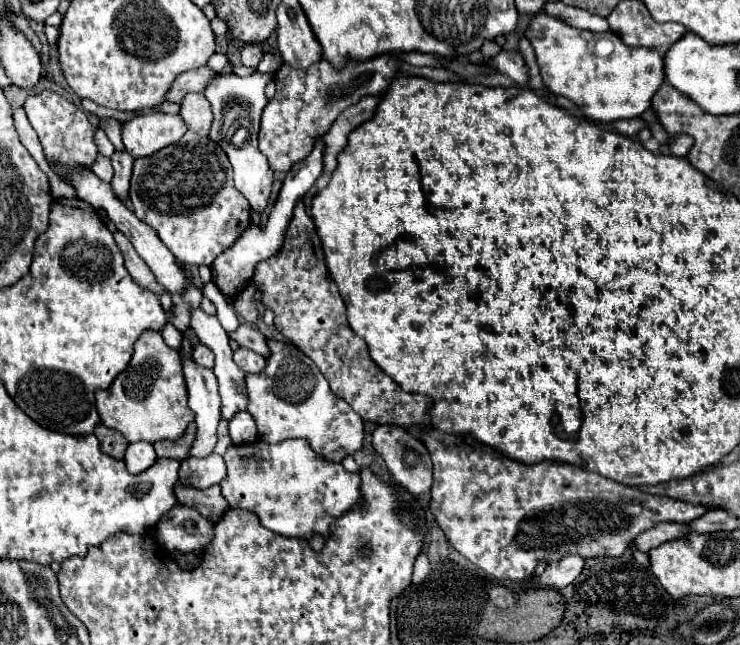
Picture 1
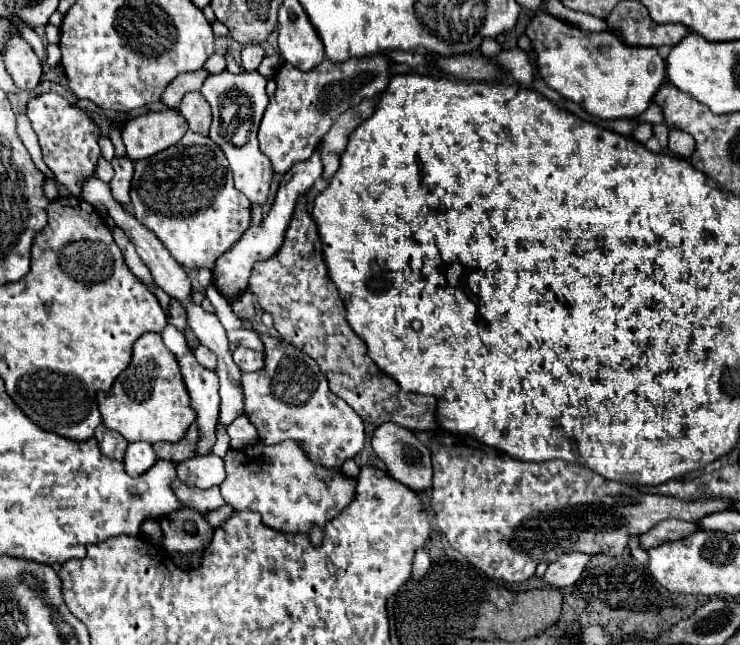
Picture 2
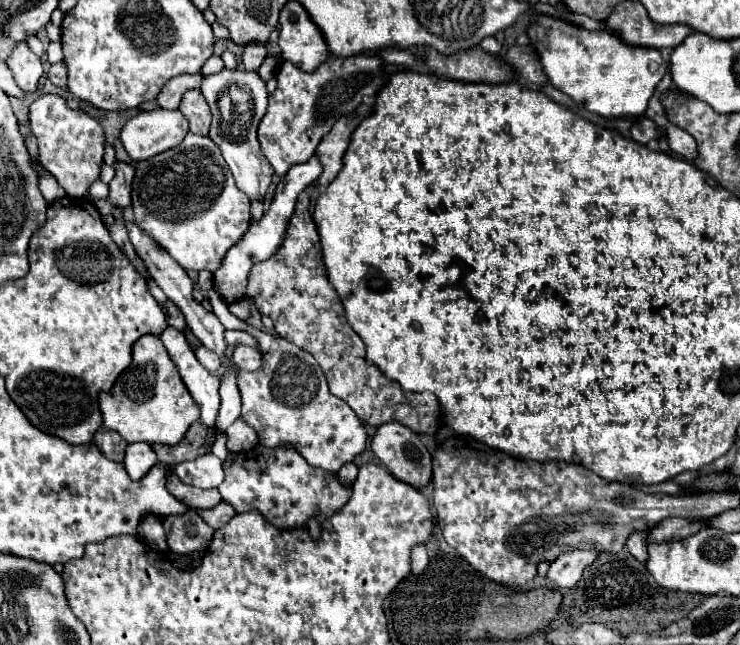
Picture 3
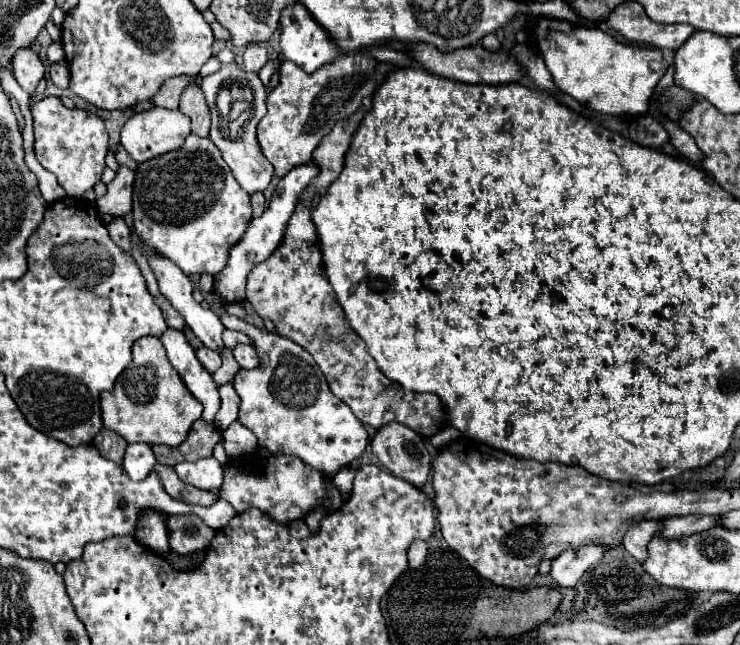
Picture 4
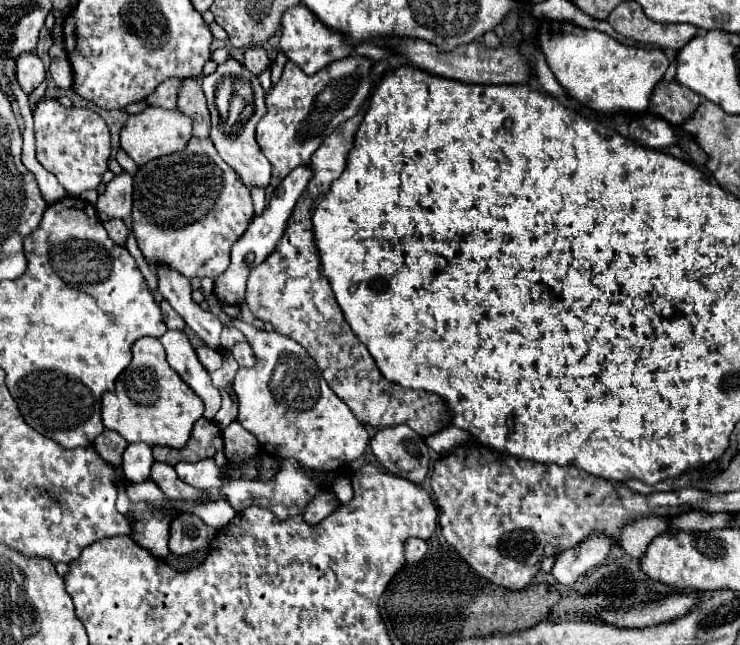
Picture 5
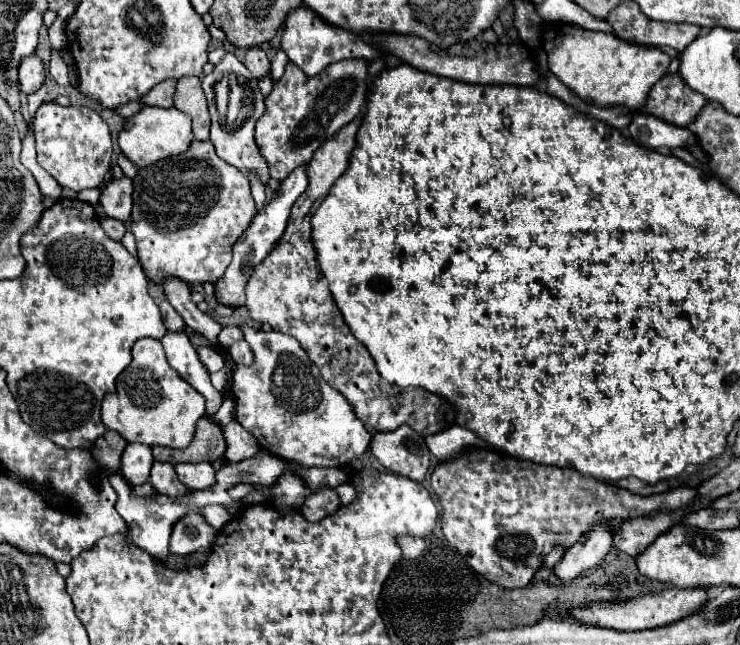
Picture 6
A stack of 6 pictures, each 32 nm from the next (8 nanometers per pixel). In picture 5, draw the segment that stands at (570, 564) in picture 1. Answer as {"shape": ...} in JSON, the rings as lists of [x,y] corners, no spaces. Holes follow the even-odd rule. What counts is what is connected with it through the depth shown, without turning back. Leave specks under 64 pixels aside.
{"shape":[[[596,532],[590,538],[586,538],[582,544],[578,544],[570,550],[564,550],[556,560],[552,574],[560,584],[572,586],[578,580],[578,576],[582,576],[586,570],[598,566],[608,556],[610,548],[612,548],[610,538]]]}

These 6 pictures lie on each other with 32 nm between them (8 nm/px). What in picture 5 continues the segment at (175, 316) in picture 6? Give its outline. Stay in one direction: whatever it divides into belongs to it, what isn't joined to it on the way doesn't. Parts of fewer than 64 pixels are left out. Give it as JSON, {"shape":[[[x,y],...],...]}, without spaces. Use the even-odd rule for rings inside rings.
{"shape":[[[162,300],[160,302],[160,308],[162,308],[162,316],[164,316],[164,324],[170,328],[170,330],[184,330],[184,320],[182,320],[182,316],[166,302],[166,300]]]}

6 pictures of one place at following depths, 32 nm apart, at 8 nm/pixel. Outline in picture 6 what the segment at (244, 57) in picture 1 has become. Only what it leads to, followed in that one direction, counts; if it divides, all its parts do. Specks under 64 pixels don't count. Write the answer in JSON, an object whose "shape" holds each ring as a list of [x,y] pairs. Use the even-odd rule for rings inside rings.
{"shape":[[[252,48],[245,55],[244,64],[252,74],[252,78],[262,80],[264,76],[270,76],[270,60],[264,50]]]}

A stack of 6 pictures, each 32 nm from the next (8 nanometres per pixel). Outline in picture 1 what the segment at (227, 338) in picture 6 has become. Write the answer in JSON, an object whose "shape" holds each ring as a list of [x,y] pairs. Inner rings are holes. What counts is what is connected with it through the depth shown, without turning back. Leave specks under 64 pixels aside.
{"shape":[[[242,324],[238,330],[230,332],[228,336],[230,336],[230,340],[238,342],[238,346],[250,348],[250,350],[262,354],[264,358],[266,358],[268,352],[270,352],[270,350],[266,348],[266,336],[264,336],[260,330],[256,330],[254,326],[250,326],[250,324]]]}

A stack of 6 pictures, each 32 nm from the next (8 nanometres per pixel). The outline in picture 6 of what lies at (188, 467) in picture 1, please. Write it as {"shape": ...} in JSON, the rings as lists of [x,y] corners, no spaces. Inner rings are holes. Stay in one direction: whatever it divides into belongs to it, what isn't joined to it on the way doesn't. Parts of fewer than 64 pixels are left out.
{"shape":[[[210,462],[202,464],[176,464],[176,474],[180,482],[190,490],[204,490],[214,484],[214,466]]]}

